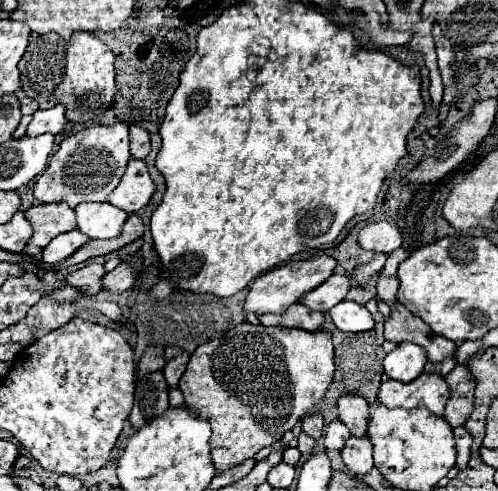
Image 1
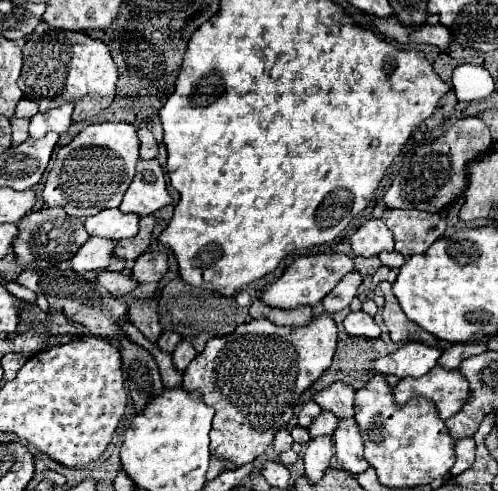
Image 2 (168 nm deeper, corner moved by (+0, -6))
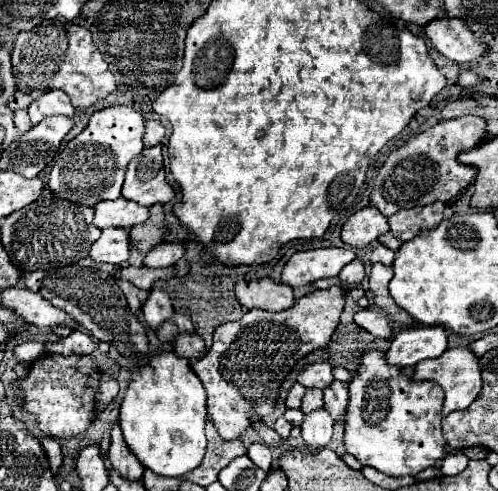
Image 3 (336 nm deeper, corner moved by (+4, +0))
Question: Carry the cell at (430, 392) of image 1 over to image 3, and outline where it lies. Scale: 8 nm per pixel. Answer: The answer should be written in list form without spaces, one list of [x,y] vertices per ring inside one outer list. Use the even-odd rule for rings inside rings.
[[[458,346],[458,348],[450,348],[446,350],[442,356],[434,358],[434,360],[422,360],[414,366],[414,374],[412,380],[430,380],[434,384],[438,384],[444,390],[444,416],[454,412],[454,410],[464,410],[468,408],[480,388],[482,388],[482,378],[480,378],[480,366],[478,366],[478,356],[474,356],[468,346]]]

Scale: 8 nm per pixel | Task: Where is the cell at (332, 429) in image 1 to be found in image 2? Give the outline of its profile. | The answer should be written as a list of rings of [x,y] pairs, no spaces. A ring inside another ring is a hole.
[[[322,410],[316,418],[314,418],[314,424],[310,424],[310,436],[332,436],[334,434],[334,428],[338,424],[338,418],[332,414],[332,412],[326,412]]]

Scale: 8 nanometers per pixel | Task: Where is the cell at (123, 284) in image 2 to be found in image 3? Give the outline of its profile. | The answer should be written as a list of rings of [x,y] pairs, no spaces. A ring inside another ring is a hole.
[[[126,266],[126,268],[118,268],[114,278],[118,280],[126,280],[132,282],[138,288],[146,288],[150,290],[154,286],[154,282],[158,280],[168,280],[174,276],[174,268],[162,268],[162,270],[152,270],[152,268],[134,268],[134,266]]]

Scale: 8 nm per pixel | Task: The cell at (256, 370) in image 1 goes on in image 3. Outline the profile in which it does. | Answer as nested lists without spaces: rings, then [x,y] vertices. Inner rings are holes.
[[[340,286],[314,290],[296,300],[286,312],[266,312],[260,308],[248,310],[240,320],[222,324],[214,330],[212,346],[206,354],[190,364],[208,392],[208,418],[220,438],[242,438],[252,426],[252,416],[266,418],[274,414],[284,378],[294,366],[316,348],[324,348],[334,334],[344,308]]]

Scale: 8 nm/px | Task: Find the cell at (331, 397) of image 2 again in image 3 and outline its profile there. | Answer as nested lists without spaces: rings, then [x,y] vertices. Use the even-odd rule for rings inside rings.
[[[326,362],[310,364],[310,366],[306,366],[306,368],[298,374],[298,382],[300,382],[304,388],[326,390],[326,388],[332,386],[332,382],[334,382],[332,366],[326,364]]]

